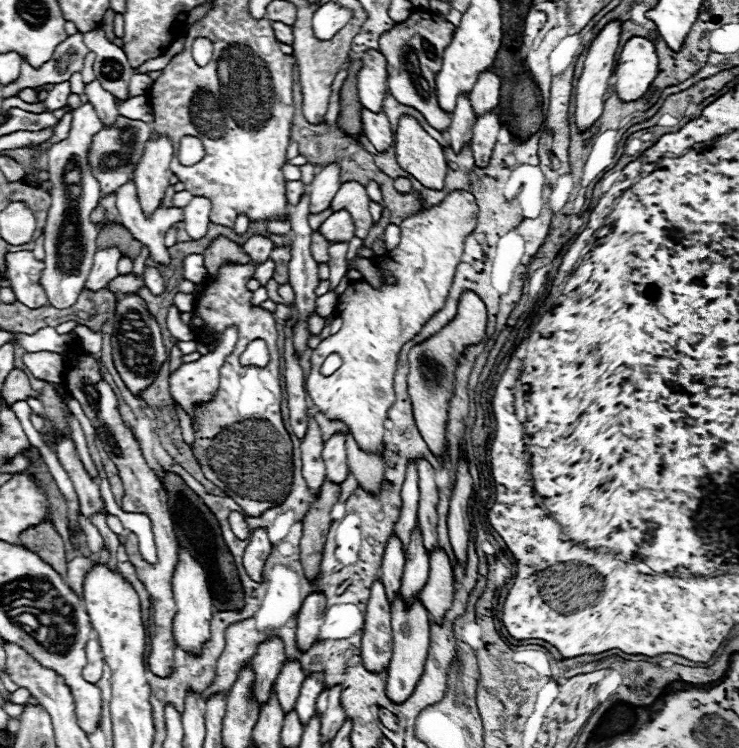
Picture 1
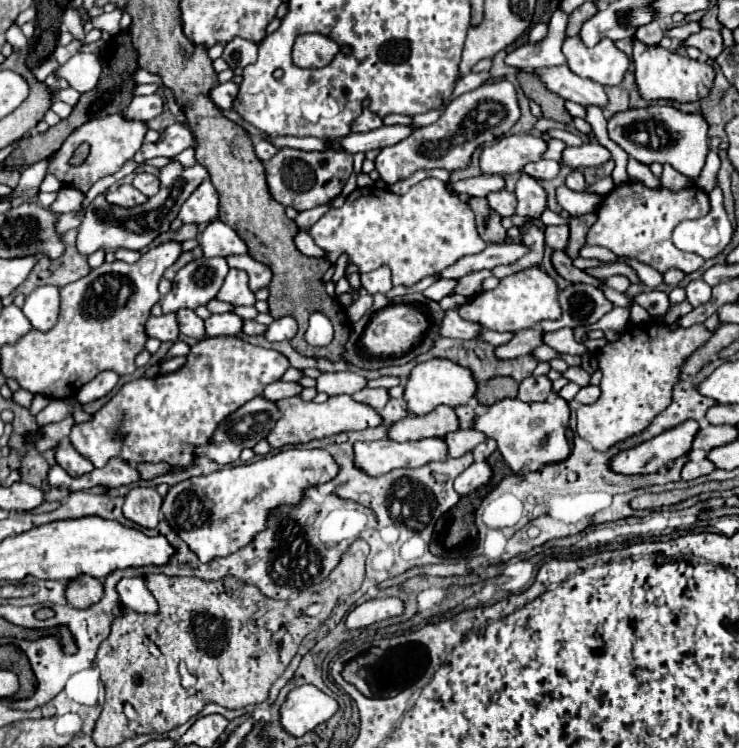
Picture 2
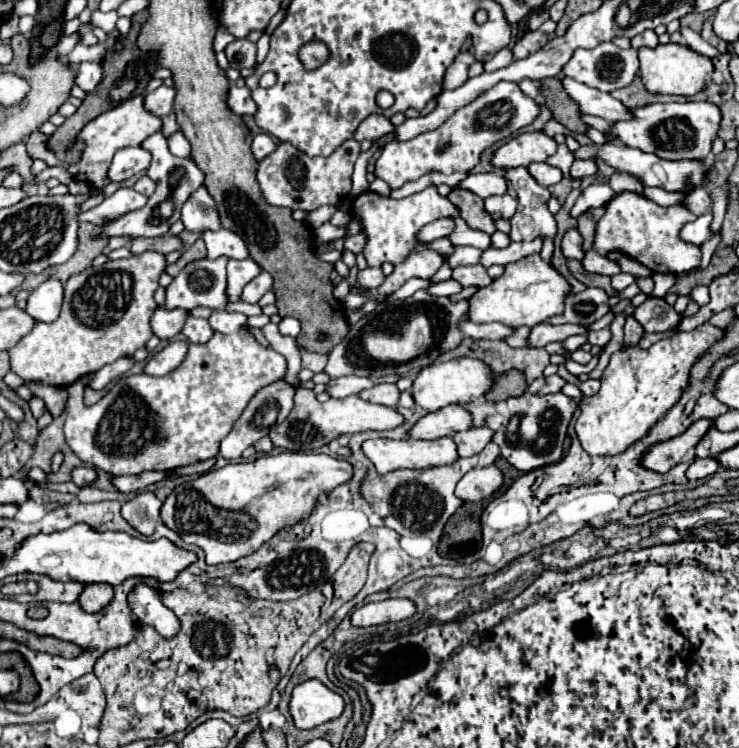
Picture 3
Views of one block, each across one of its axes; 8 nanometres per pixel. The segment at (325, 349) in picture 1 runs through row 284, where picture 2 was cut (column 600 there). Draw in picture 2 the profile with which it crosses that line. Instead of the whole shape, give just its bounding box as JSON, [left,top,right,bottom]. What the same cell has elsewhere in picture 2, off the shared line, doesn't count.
[578,324,710,452]

